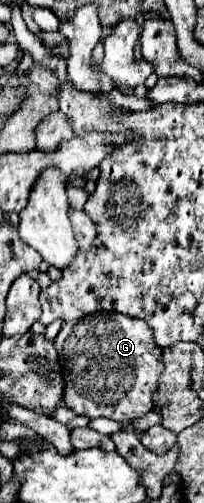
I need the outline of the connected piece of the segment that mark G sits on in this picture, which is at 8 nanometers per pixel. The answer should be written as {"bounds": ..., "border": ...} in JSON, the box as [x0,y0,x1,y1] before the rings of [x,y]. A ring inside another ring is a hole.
{"bounds":[54,312,164,422],"border":[[[96,312],[80,320],[64,322],[54,342],[64,370],[64,406],[88,418],[106,416],[116,422],[136,420],[138,416],[152,410],[152,392],[156,390],[158,376],[162,374],[164,364],[160,356],[162,348],[154,344],[152,332],[144,320],[130,318],[118,312]]]}

